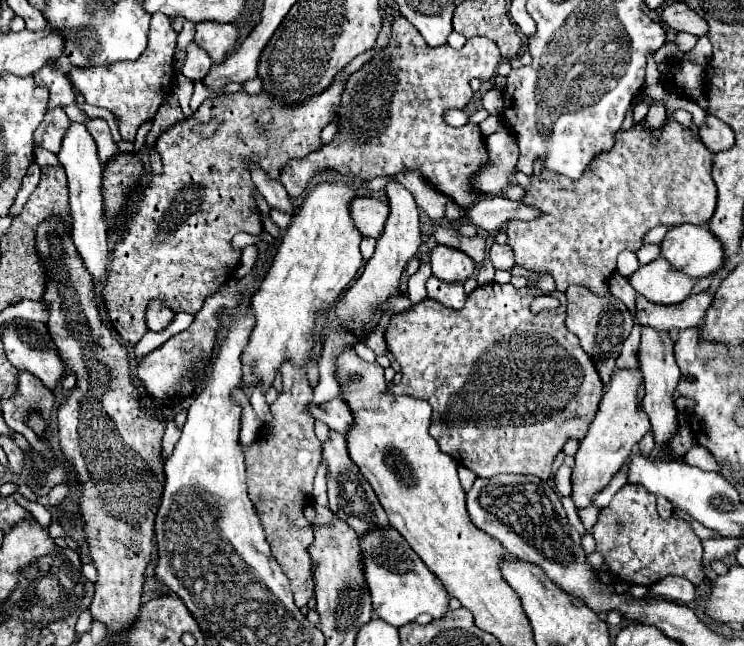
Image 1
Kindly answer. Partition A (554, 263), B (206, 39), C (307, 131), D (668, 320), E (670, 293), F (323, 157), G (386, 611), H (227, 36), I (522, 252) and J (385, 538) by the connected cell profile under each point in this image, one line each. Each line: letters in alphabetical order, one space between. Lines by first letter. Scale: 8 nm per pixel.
A I
B H
C
D
E
F
G J

